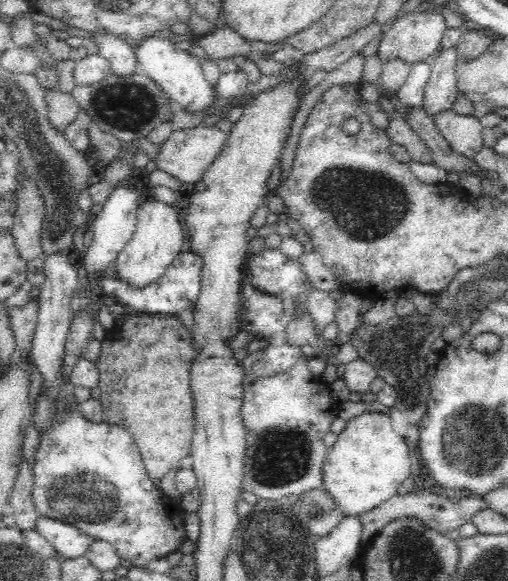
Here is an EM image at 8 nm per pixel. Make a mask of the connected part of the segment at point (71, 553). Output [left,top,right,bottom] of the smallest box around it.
[35,515,94,561]

